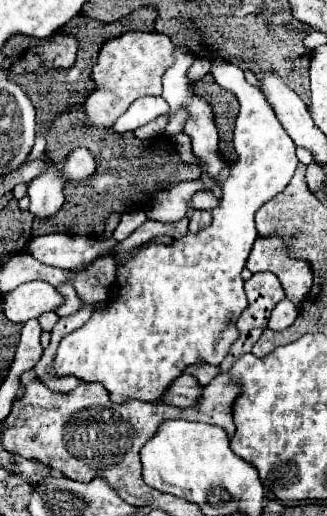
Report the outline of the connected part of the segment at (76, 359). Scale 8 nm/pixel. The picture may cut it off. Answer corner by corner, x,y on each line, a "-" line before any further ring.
219,59
211,65
211,75
223,89
235,93
241,105
233,135
239,159
231,167
229,179
221,185
223,205
213,211
213,223
197,235
187,233
183,239
173,241
173,245
147,245
125,265
119,265
117,281
109,297
111,307
107,311
95,311
91,315
91,321
87,321
77,331
65,335
53,357
53,369
57,375
73,375
81,381
93,383
99,381
111,393
111,399
115,403
123,403
125,399
159,401
163,391
171,385
175,377
181,375
187,365
197,363
197,359
203,359
205,363
223,361
231,343
237,339
235,321
247,307
241,271
257,239
253,215
261,207
261,203
269,201
273,195
281,193
287,187
297,167
293,139
281,127
271,105
265,101
259,89
249,85
245,77
241,77
239,67
227,67
225,61

